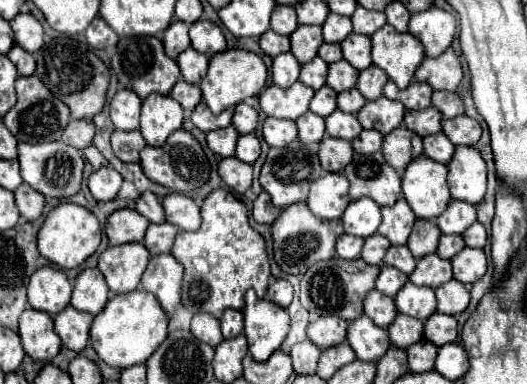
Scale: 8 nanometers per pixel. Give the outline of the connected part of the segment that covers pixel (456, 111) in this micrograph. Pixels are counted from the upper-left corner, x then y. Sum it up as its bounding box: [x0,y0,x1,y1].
[433,91,463,117]

